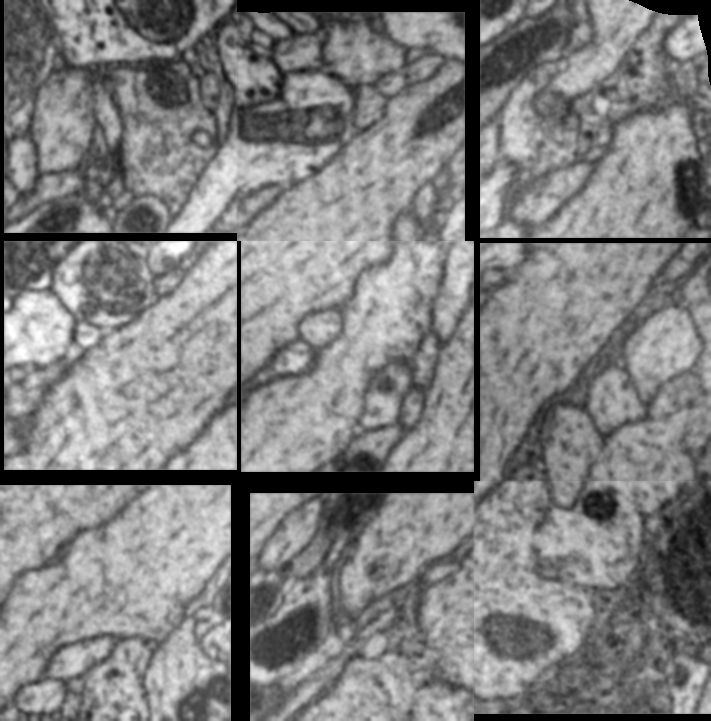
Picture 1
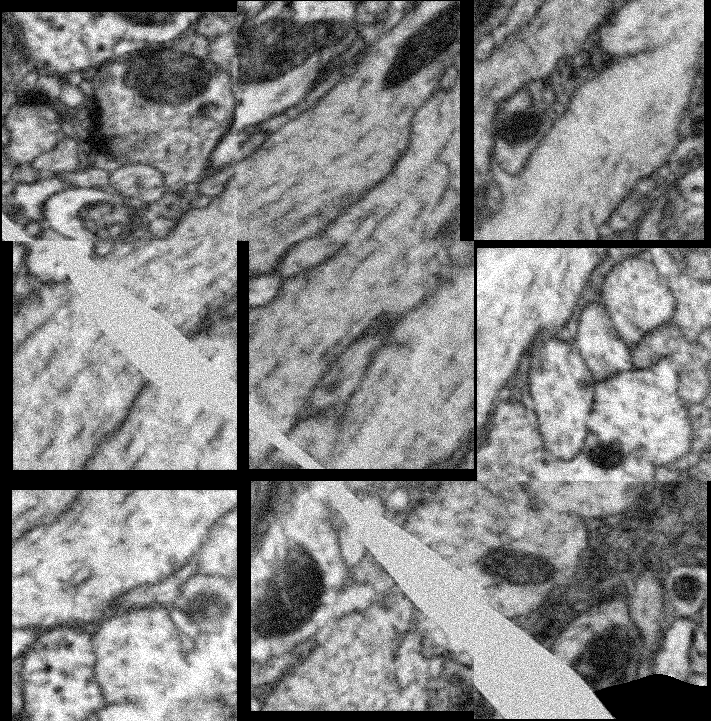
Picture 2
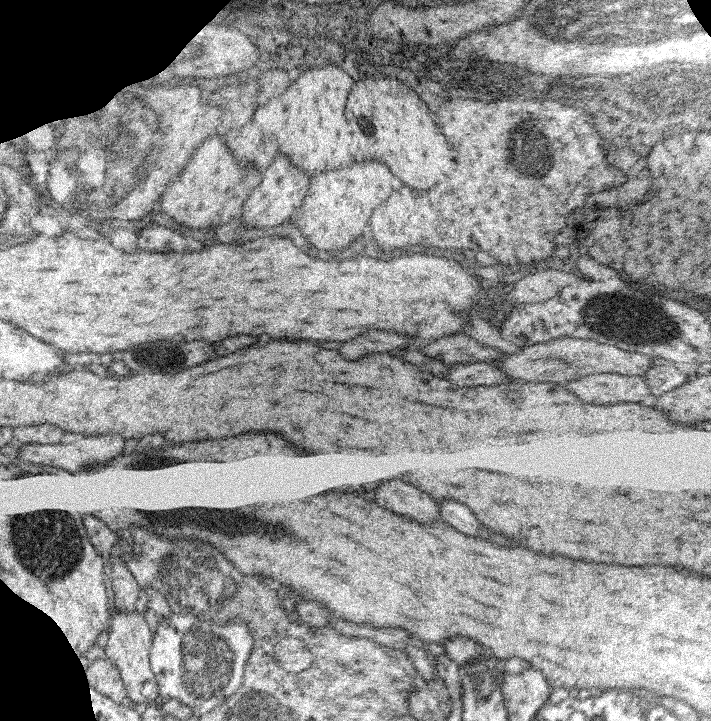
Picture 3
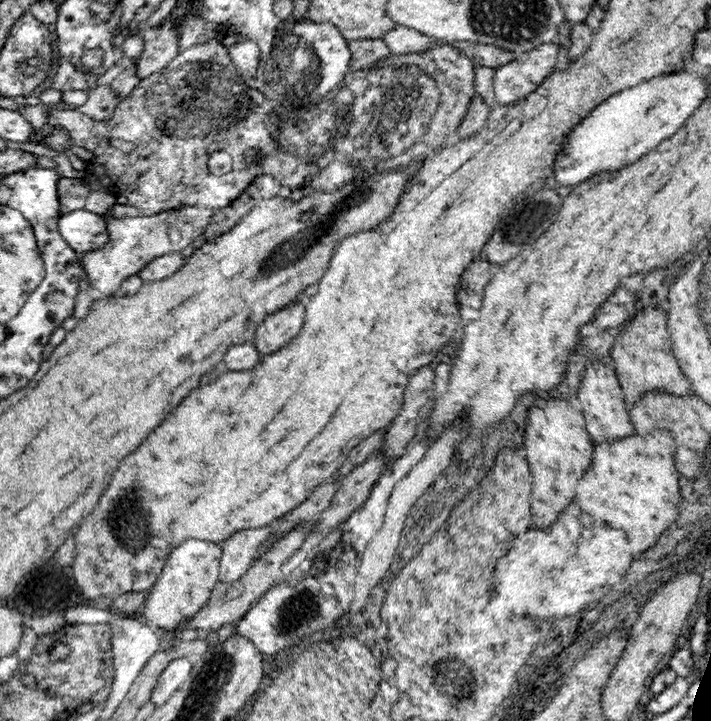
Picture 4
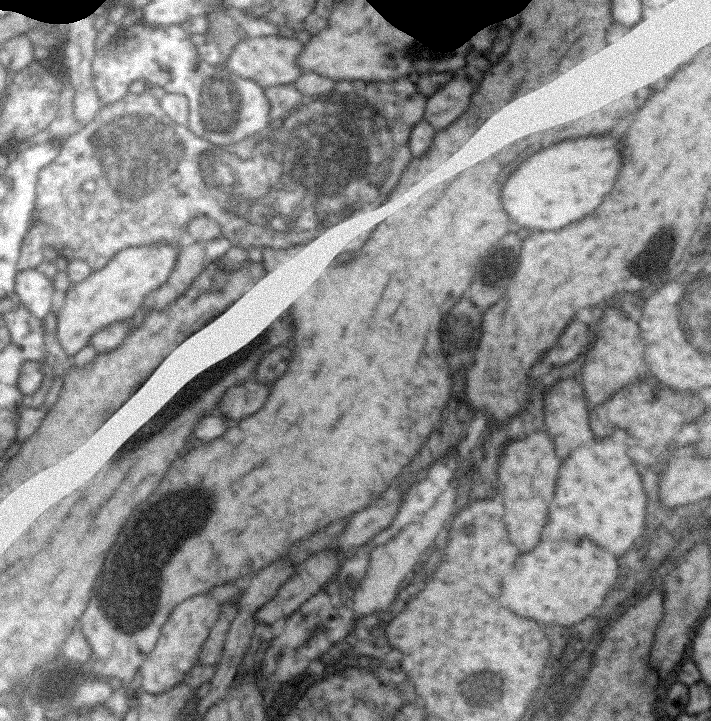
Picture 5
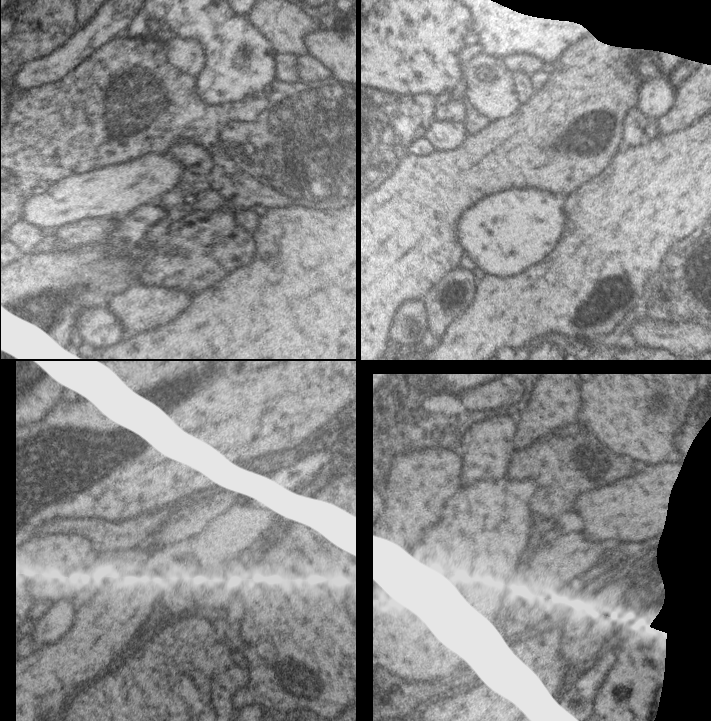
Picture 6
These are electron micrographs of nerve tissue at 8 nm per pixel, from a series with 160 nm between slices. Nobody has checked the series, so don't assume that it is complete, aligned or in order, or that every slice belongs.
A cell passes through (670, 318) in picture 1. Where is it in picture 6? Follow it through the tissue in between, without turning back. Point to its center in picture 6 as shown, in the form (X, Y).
(557, 399)

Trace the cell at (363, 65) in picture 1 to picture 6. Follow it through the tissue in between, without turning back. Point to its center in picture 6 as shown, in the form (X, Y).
(286, 25)

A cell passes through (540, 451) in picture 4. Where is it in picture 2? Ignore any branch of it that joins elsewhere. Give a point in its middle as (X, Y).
(561, 383)

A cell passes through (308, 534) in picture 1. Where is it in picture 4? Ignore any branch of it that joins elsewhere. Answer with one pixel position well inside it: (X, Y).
(238, 553)

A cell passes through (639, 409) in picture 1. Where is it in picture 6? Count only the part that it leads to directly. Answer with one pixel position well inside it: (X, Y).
(487, 447)

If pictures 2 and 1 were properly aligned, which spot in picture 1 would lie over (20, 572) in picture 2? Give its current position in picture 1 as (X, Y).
(76, 577)

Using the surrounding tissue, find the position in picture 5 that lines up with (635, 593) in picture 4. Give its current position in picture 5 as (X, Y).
(643, 607)

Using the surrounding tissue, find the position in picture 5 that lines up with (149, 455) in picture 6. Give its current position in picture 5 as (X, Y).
(259, 491)

